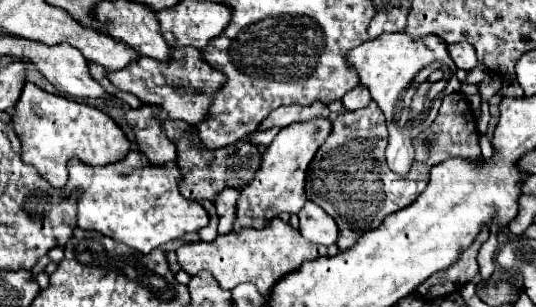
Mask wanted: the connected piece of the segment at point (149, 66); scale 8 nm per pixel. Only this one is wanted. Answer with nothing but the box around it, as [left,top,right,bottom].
[108,47,226,125]

